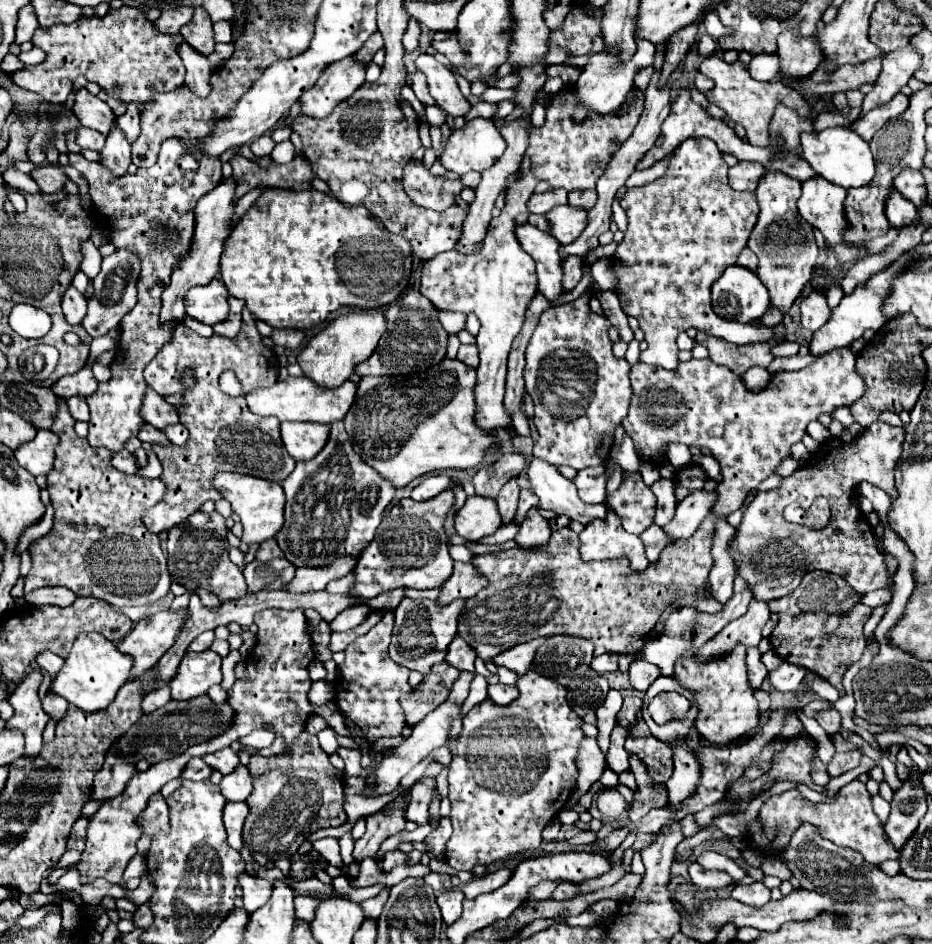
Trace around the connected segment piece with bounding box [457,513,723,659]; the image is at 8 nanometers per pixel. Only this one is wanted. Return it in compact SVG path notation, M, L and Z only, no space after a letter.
M709 513L709 515L705 517L705 521L699 525L699 529L693 533L693 537L689 537L687 541L675 541L673 545L667 545L667 547L661 551L659 563L657 563L657 565L651 565L645 573L631 573L627 561L623 561L623 559L589 561L589 563L581 561L579 549L577 549L577 547L579 547L579 537L577 537L577 533L571 531L569 527L563 527L563 529L551 533L551 545L547 547L547 553L523 553L523 549L511 549L511 551L503 551L503 553L497 553L497 555L475 555L471 563L473 563L473 567L475 567L483 577L487 577L489 583L487 583L487 587L481 589L475 597L471 597L471 599L465 601L465 605L463 605L463 609L461 609L461 615L459 615L457 635L461 635L461 637L467 641L467 645L471 645L471 649L475 649L477 657L481 657L481 659L491 659L491 657L495 657L495 655L499 653L499 647L497 647L497 645L499 645L499 639L505 637L505 635L509 635L509 637L521 637L521 639L537 639L537 637L549 637L549 635L571 635L571 637L589 639L589 641L593 641L597 647L605 647L609 653L619 653L619 655L629 655L629 653L631 653L631 655L635 655L635 653L639 653L639 651L645 647L645 643L649 643L649 641L653 641L653 639L659 637L659 633L663 631L663 619L667 619L673 611L677 611L677 609L681 609L681 607L693 607L705 613L714 614L723 608L723 605L713 597L705 597L703 589L703 583L705 583L705 579L709 577L709 571L711 571L711 567L713 567L713 561L711 561L711 543L713 543L713 533L715 533L715 527L713 527L715 521L717 521L717 517Z

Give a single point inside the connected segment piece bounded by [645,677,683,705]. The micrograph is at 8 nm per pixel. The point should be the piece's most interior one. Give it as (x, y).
(662, 684)

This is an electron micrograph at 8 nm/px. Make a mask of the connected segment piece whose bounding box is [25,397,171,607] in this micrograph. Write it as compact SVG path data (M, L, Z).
M57 397L57 405L59 411L51 431L59 437L59 445L55 447L55 467L47 475L47 491L55 507L55 523L45 537L41 537L29 547L33 555L33 567L25 577L25 591L35 591L47 585L59 585L71 589L77 597L97 597L117 607L147 605L167 597L171 587L167 559L161 551L159 537L147 531L141 521L143 513L155 503L159 503L159 499L163 499L163 481L143 479L117 471L109 463L111 451L91 449L85 439L77 437L77 433L73 431L75 419L71 417L63 397Z

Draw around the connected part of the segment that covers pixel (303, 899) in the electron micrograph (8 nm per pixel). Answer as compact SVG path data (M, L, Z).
M299 895L295 897L295 921L311 921L311 917L315 915L315 905L319 905L317 897L309 897L309 895Z

